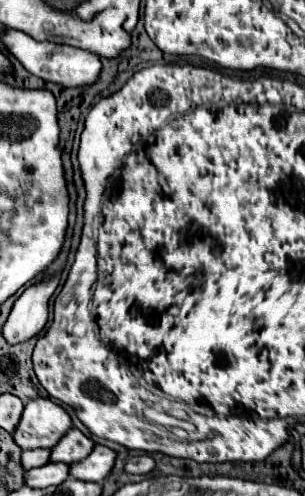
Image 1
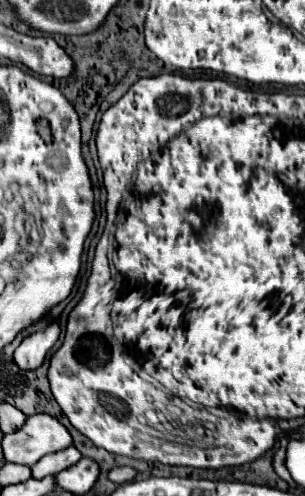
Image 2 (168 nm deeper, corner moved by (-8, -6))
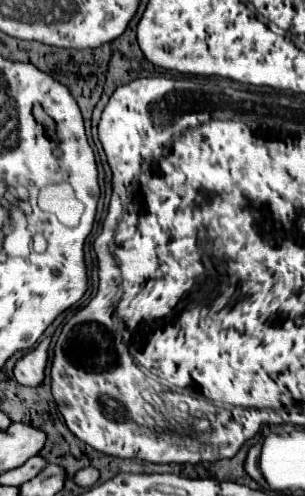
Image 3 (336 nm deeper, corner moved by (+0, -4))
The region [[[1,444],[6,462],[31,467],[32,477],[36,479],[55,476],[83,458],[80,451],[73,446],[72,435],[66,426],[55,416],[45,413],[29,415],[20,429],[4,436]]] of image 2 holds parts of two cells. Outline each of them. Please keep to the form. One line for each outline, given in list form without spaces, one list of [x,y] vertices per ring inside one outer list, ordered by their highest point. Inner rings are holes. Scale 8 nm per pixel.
[[[37,413],[29,415],[16,432],[6,434],[1,444],[7,463],[32,467],[40,458],[69,448],[73,439],[55,416]]]
[[[70,445],[61,452],[53,452],[40,458],[34,466],[31,467],[32,477],[42,479],[48,476],[55,476],[58,472],[62,472],[77,464],[83,458],[80,451],[75,446]]]

